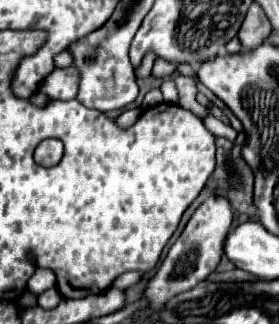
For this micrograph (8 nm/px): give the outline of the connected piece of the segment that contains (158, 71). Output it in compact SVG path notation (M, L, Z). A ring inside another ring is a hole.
M157 59L155 65L153 65L153 75L155 77L169 77L173 71L175 71L175 65L171 65L171 63L163 61L163 59Z

